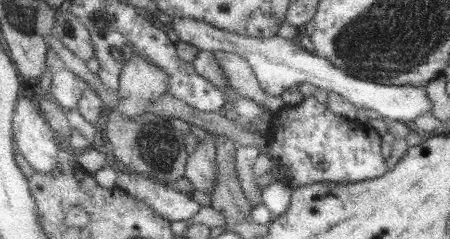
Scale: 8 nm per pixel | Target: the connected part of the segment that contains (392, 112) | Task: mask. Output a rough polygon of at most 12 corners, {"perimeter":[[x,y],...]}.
{"perimeter":[[171,16],[181,42],[241,55],[266,95],[306,82],[402,124],[432,113],[425,88],[356,79],[278,34]]}

